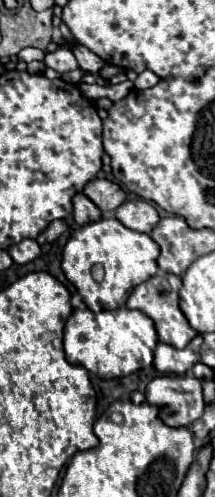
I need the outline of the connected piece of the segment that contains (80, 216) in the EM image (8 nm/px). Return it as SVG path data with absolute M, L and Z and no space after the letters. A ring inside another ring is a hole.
M77 193L73 197L73 217L75 217L77 225L87 225L87 223L101 219L101 211L93 205L93 201L89 197L85 197L83 193Z

